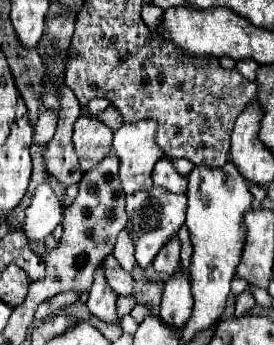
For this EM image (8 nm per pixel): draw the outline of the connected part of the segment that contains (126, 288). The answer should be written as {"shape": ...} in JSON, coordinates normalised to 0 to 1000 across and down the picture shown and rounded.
{"shape":[[[394,739],[380,751],[380,780],[387,780],[387,809],[423,855],[482,855],[489,803],[482,803],[482,791],[460,791],[409,739]]]}

